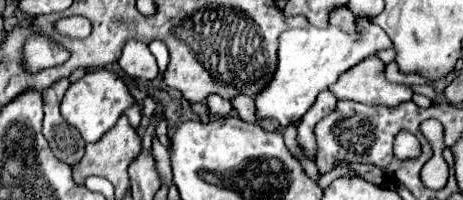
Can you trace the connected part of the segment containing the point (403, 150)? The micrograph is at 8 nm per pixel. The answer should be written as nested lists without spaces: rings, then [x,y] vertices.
[[[399,132],[397,140],[395,140],[395,154],[399,158],[415,158],[421,154],[421,146],[413,134]]]

